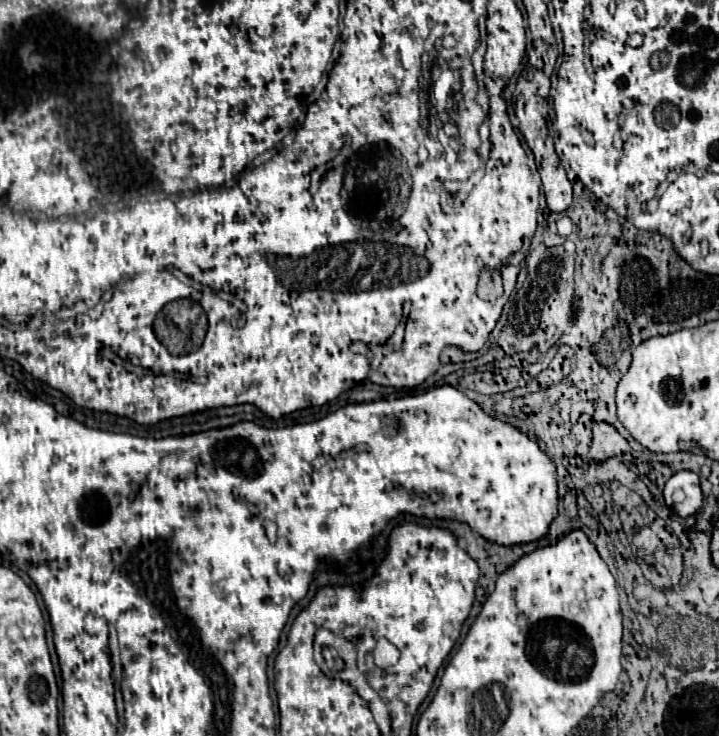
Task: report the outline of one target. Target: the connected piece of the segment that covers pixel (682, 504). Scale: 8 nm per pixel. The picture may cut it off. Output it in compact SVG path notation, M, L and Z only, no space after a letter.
M677 471L665 483L665 503L679 517L695 515L703 505L699 475L693 471Z

